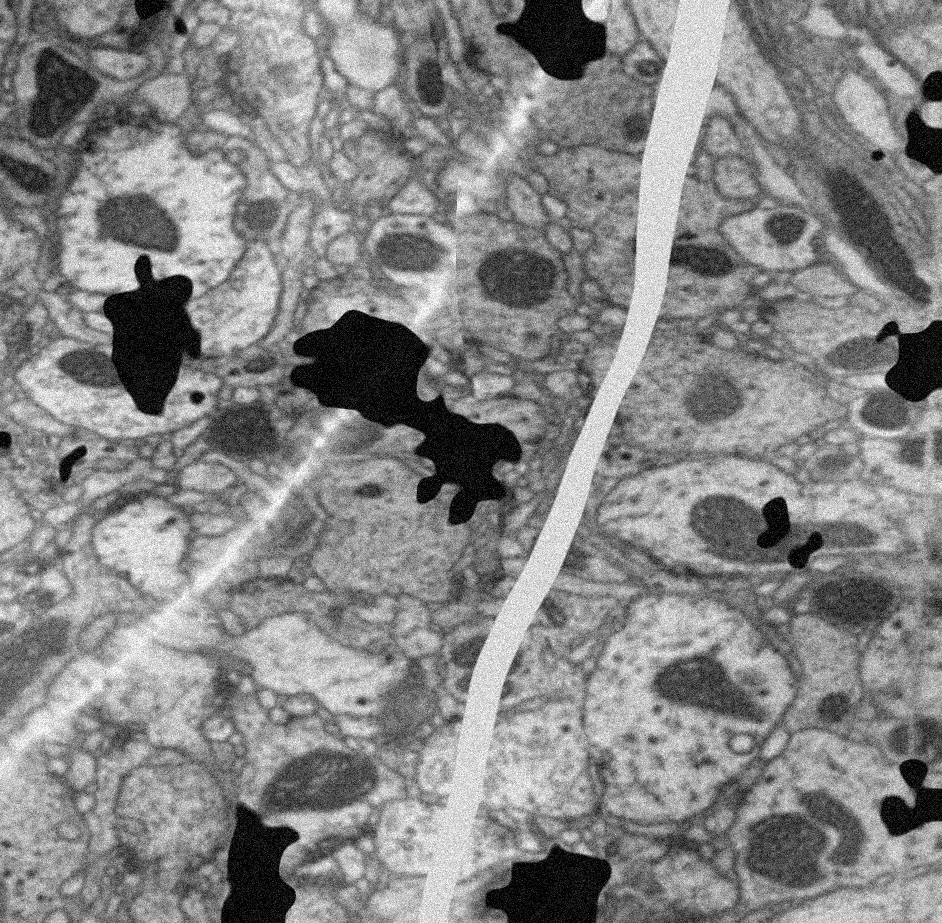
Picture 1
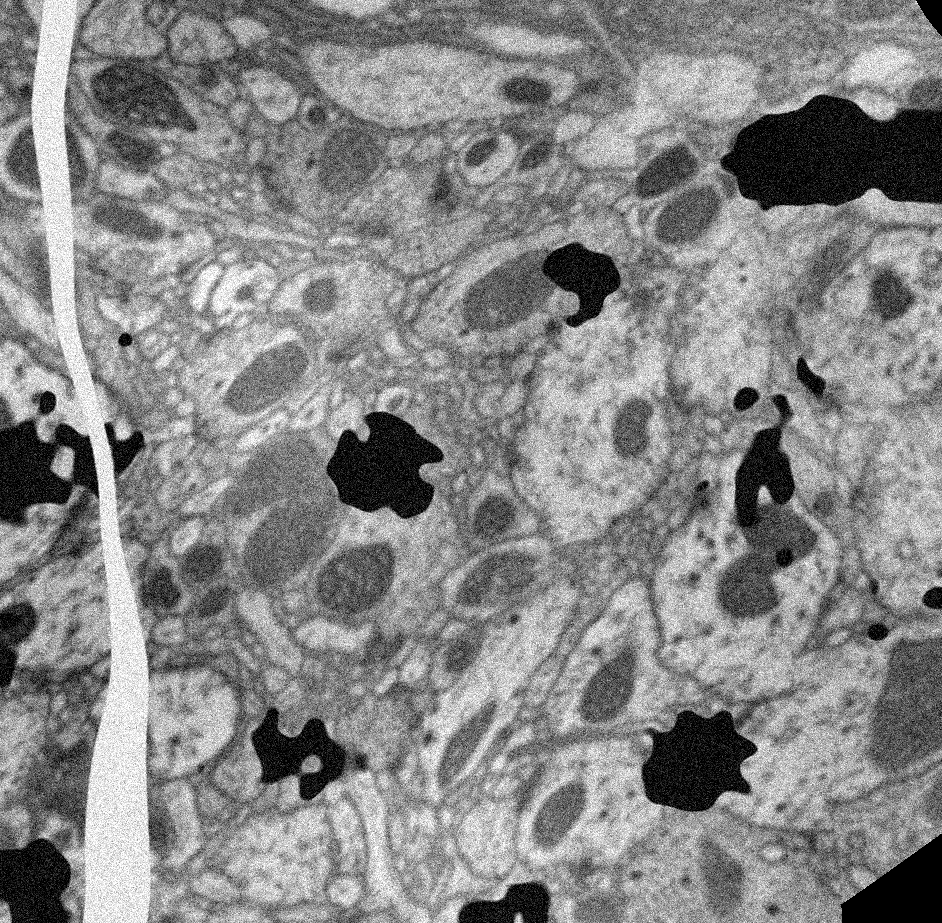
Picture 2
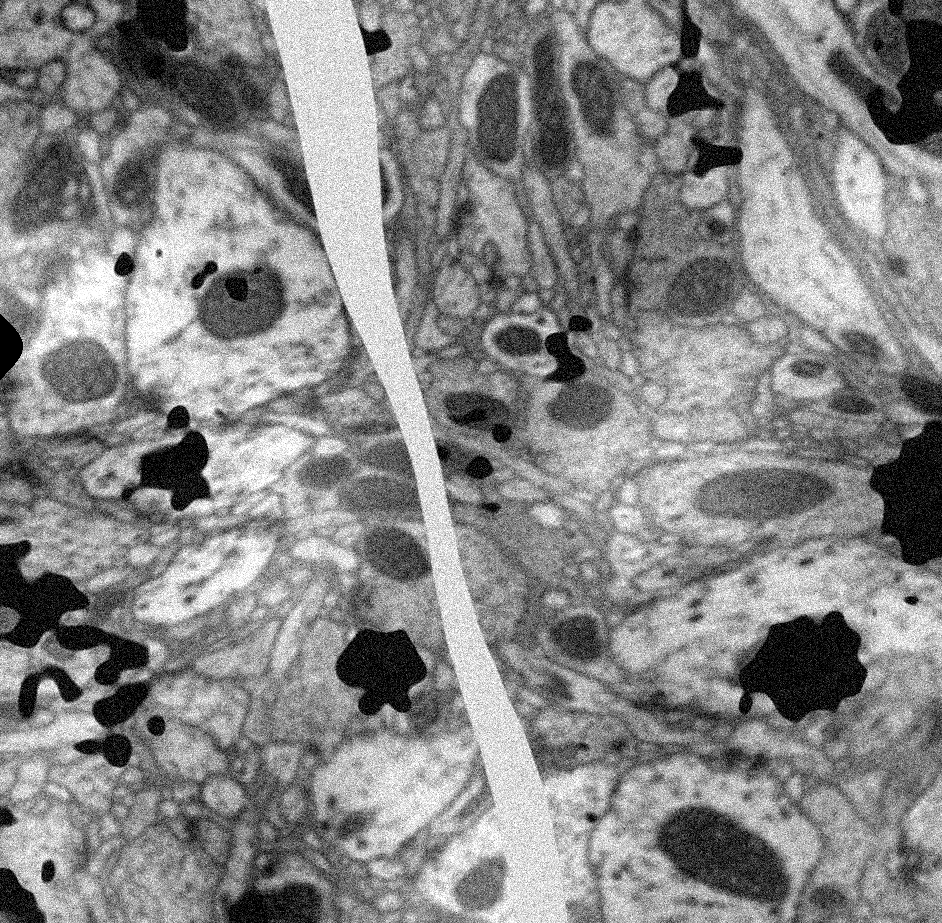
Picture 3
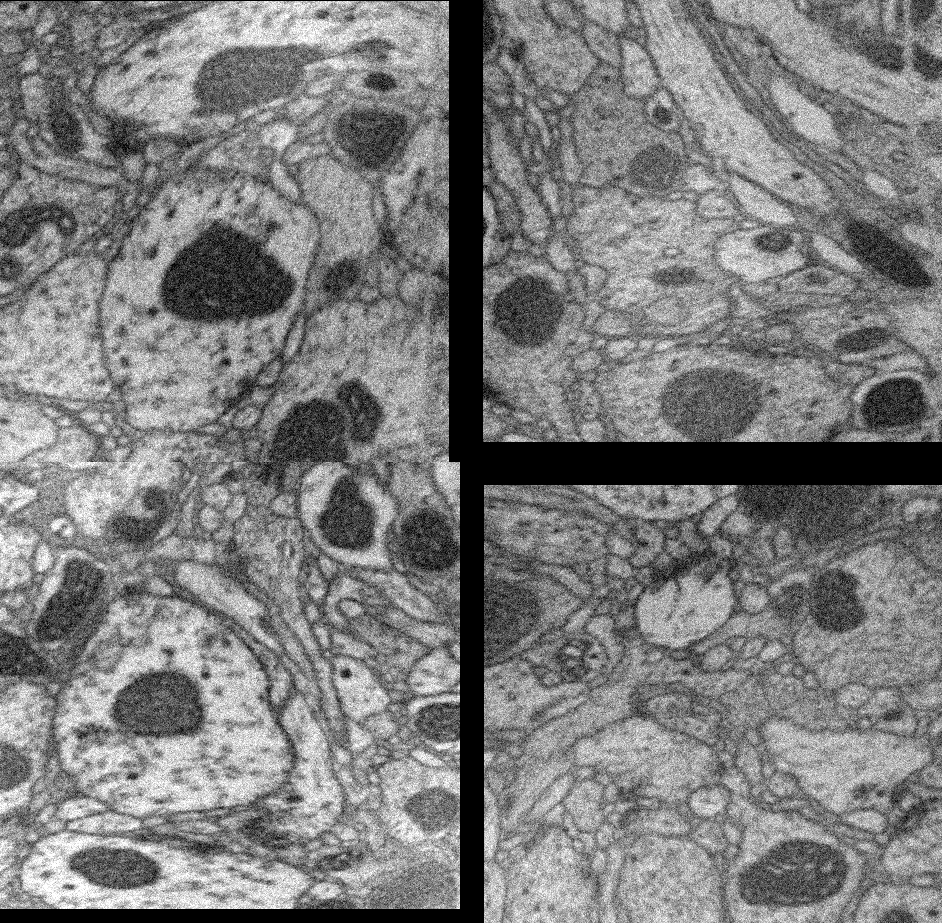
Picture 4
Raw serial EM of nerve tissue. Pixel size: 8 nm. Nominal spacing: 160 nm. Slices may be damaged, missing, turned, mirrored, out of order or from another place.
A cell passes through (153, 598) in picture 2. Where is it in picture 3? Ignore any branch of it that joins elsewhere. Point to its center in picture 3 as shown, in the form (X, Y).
(295, 495)

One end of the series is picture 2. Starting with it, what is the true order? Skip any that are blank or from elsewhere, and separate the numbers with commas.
2, 3, 4, 1

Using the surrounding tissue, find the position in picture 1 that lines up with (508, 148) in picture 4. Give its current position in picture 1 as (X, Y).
(462, 139)

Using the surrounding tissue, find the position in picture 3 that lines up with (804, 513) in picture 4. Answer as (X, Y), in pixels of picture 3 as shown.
(358, 490)

